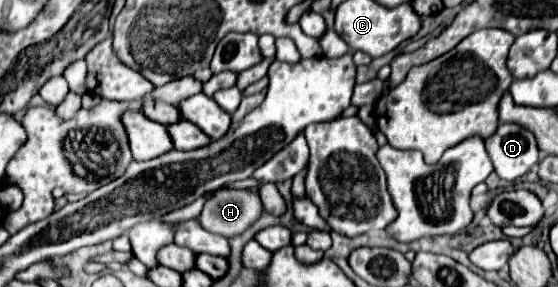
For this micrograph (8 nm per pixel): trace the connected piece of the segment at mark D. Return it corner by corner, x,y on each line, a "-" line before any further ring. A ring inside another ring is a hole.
500,123
486,139
486,149
494,171
504,181
520,179
538,163
536,137
518,123

